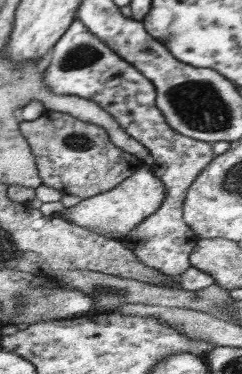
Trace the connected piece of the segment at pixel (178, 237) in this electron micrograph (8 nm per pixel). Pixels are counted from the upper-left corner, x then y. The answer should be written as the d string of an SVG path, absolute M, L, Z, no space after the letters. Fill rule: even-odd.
M76 17L54 45L43 77L47 88L56 95L78 96L97 103L115 117L120 129L150 151L151 159L154 160L150 169L162 182L165 196L158 211L144 219L140 225L136 225L136 228L120 241L134 250L135 257L144 263L144 266L158 270L168 277L179 278L191 268L190 253L199 241L199 237L182 219L184 195L194 178L213 160L212 145L184 137L184 134L172 130L163 112L155 104L153 82L145 78L135 66L124 61L115 50L104 45L104 42Z

